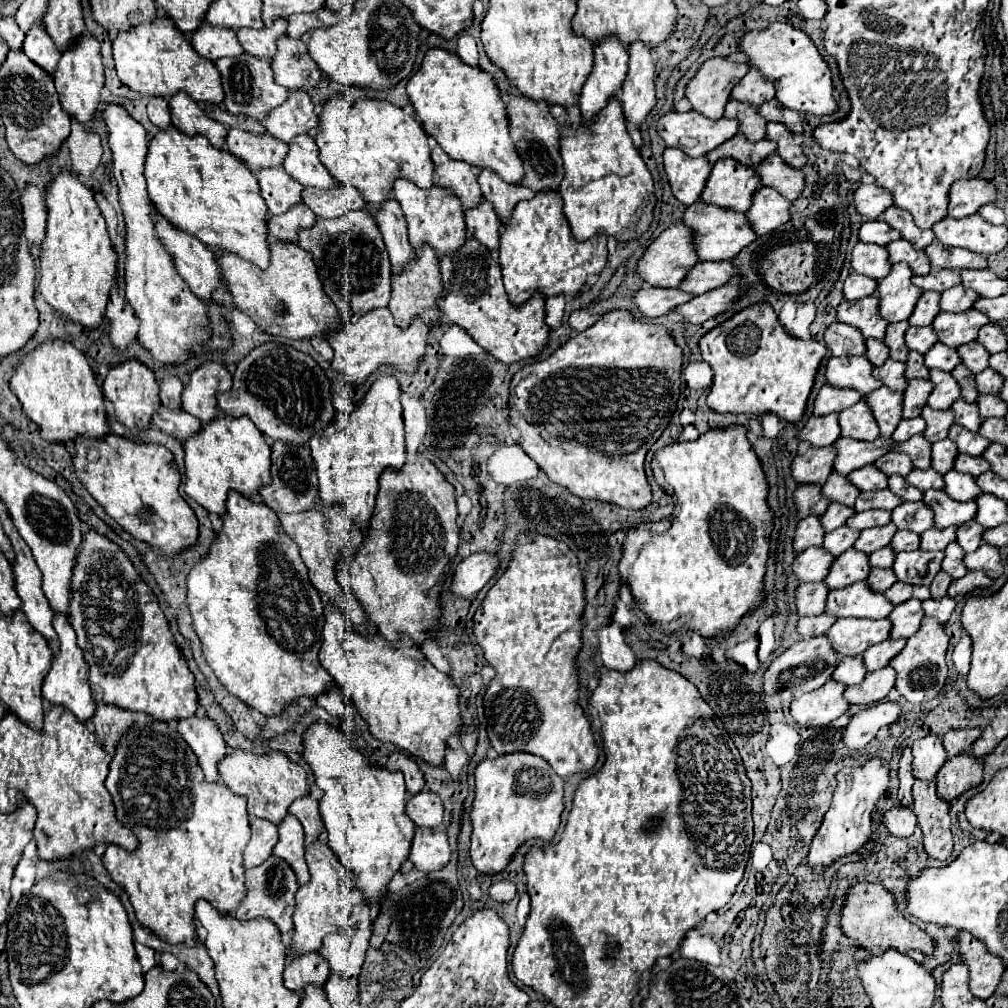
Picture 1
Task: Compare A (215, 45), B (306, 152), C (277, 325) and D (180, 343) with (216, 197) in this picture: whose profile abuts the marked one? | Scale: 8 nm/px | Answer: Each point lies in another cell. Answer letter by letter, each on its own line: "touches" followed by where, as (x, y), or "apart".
A: apart
B: apart
C: touches (249, 260)
D: touches (144, 173)

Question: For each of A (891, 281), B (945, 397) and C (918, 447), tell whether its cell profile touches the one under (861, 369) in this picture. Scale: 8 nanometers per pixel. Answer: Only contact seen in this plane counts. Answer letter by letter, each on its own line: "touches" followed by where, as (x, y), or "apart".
A: apart
B: apart
C: apart

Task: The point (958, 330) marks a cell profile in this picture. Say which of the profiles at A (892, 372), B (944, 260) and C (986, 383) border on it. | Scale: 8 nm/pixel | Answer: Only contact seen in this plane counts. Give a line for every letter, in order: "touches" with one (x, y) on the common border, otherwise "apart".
A: apart
B: apart
C: apart

